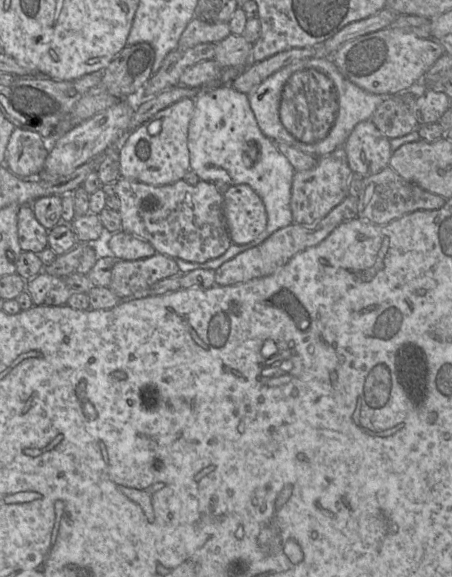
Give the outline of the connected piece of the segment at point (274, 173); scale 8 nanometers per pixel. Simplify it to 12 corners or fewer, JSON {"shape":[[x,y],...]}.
{"shape":[[200,88],[189,123],[201,181],[249,185],[265,230],[182,274],[218,269],[293,223],[295,170],[260,130],[248,95]]}

